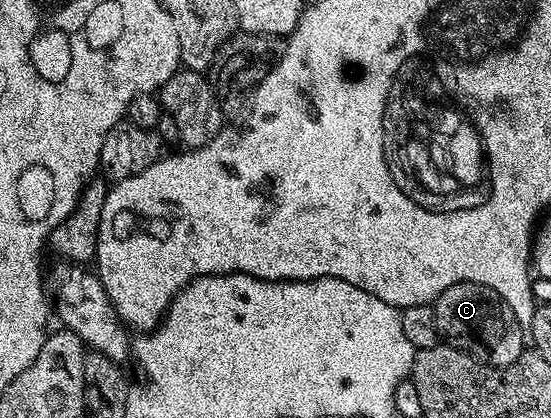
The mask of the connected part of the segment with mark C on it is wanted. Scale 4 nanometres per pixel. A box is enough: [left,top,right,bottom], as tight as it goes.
[432,283,524,367]

